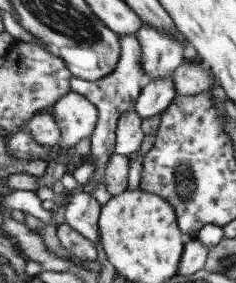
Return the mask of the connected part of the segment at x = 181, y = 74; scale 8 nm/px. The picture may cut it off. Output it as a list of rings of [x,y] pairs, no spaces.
[[[203,59],[183,62],[173,74],[173,78],[175,78],[175,91],[183,96],[210,91],[215,87],[215,83],[218,83],[211,66]]]

